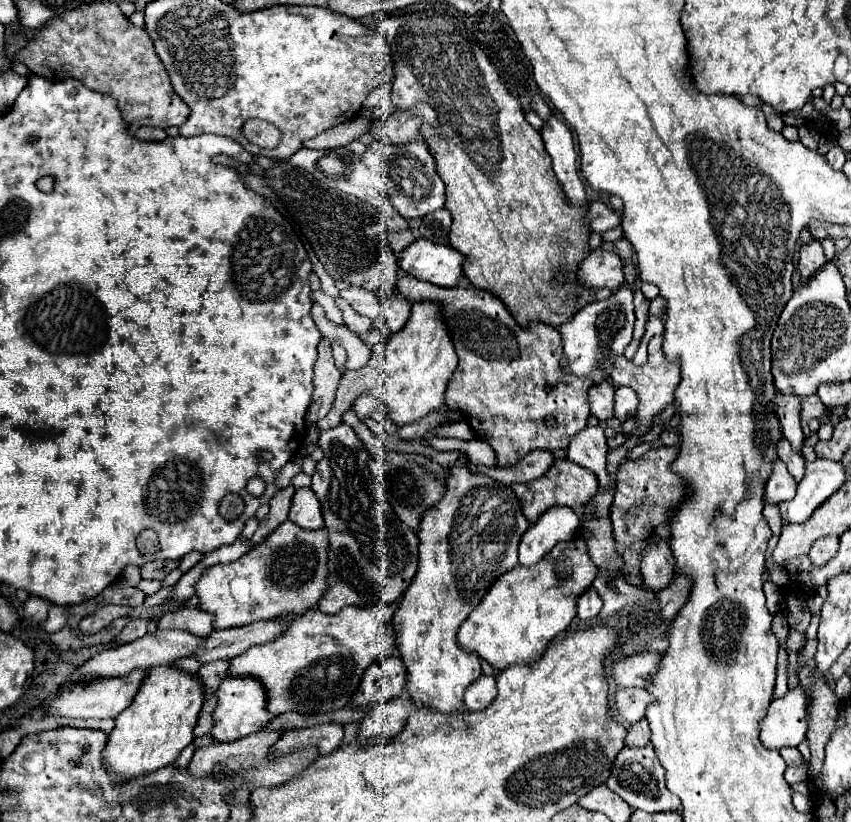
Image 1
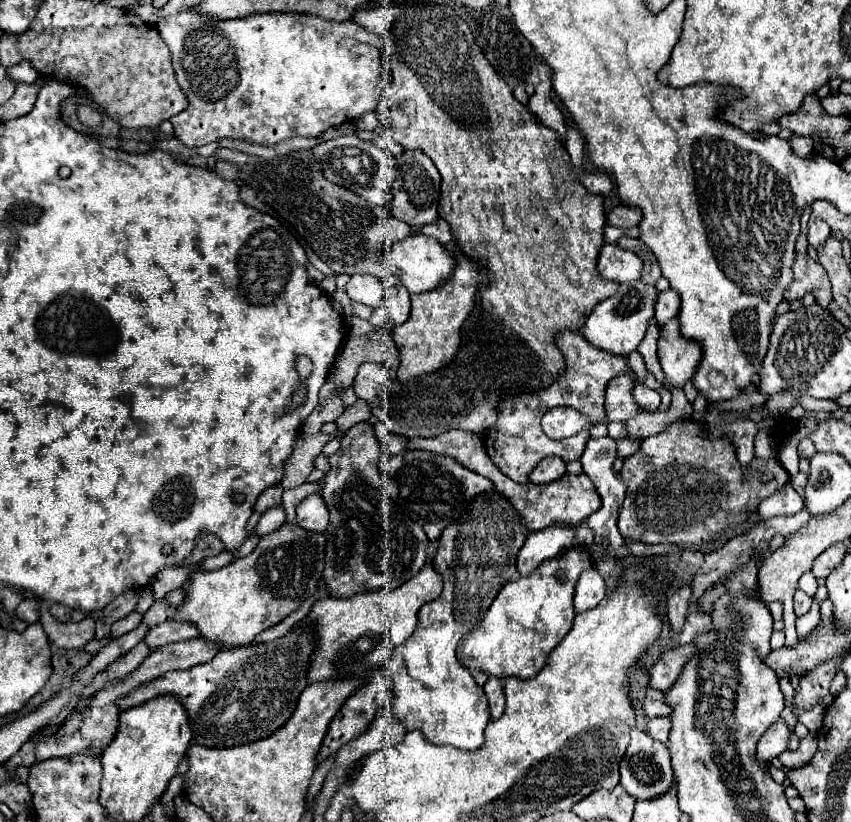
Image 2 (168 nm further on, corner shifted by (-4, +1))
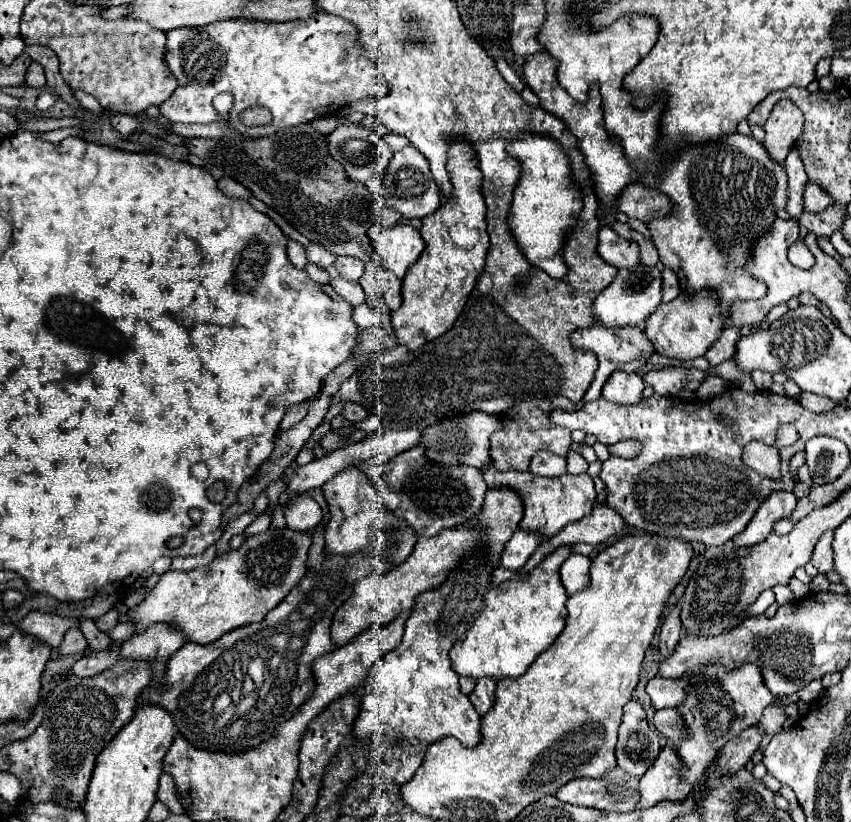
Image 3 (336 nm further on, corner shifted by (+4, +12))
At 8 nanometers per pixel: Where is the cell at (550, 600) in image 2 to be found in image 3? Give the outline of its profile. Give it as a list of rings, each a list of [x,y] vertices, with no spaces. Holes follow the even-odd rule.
[[[568,545],[558,547],[532,571],[516,575],[510,581],[492,587],[488,595],[484,595],[484,607],[480,615],[466,631],[466,637],[450,651],[452,669],[458,675],[472,679],[490,677],[494,681],[520,677],[526,673],[530,663],[556,641],[566,623],[568,599],[566,589],[558,577],[558,569],[570,553],[572,549]]]

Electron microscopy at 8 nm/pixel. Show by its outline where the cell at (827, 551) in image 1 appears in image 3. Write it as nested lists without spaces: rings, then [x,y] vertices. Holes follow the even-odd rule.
[[[826,531],[812,555],[812,565],[820,571],[820,573],[830,573],[834,569],[834,559],[832,559],[832,539],[834,539],[834,531]]]

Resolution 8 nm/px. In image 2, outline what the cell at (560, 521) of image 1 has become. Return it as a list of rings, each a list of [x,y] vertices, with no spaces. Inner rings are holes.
[[[548,526],[548,530],[528,532],[524,548],[520,550],[516,560],[520,576],[530,574],[544,560],[566,552],[568,548],[572,548],[574,540],[576,530],[572,530],[572,526]]]

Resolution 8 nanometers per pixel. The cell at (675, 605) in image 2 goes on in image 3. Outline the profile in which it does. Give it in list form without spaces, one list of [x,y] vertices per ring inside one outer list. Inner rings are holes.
[[[674,607],[672,613],[664,619],[662,623],[662,631],[660,631],[660,653],[662,653],[662,661],[672,655],[672,651],[676,649],[676,643],[680,641],[680,631],[682,631],[682,625],[680,625],[680,609]]]

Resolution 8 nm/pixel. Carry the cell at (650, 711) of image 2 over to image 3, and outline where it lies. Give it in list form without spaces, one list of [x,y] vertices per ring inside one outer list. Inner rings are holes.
[[[654,677],[648,687],[646,693],[650,695],[654,709],[664,709],[664,707],[680,707],[680,703],[686,699],[688,693],[688,685],[690,679],[664,679],[664,677]]]

